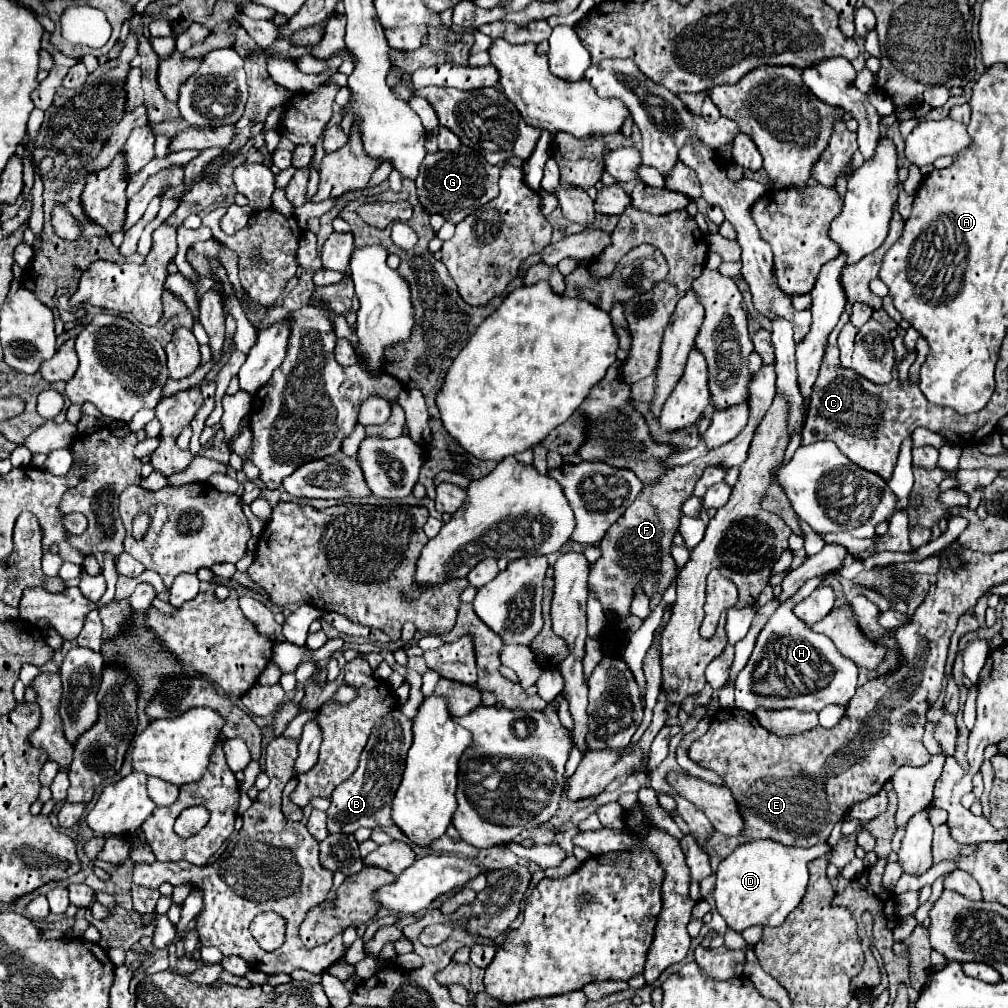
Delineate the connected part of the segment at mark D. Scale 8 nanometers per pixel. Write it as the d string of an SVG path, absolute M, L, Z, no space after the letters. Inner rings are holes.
M753 840L737 846L717 868L717 886L713 898L719 914L727 920L727 926L737 932L743 932L755 924L783 924L787 914L797 908L805 896L809 882L807 864L831 850L828 843L820 843L813 848L795 848L769 840Z

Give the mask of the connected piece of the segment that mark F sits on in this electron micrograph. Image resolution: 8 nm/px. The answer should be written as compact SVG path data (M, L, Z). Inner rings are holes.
M763 366L757 374L753 386L751 386L751 414L747 426L727 442L725 446L719 446L717 450L711 450L707 456L693 460L685 466L671 468L655 486L645 486L637 500L625 510L625 514L607 530L605 538L599 542L601 558L591 564L589 572L589 592L597 596L603 610L611 620L621 622L629 618L629 602L633 602L633 586L641 586L645 594L651 598L653 594L665 594L665 590L671 586L671 582L677 578L677 564L671 556L673 536L679 530L679 522L683 516L683 504L689 496L693 496L695 482L701 478L705 466L721 464L725 468L741 466L747 458L747 450L751 444L751 438L769 410L773 398L775 398L775 370L773 366Z

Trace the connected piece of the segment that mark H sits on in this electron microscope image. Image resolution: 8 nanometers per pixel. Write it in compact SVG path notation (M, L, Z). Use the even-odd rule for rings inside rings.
M813 578L799 588L789 602L783 602L779 610L769 618L769 622L759 632L755 650L747 666L739 672L735 680L735 706L753 712L757 706L769 710L795 708L795 710L815 710L819 712L827 704L847 704L853 698L857 686L859 668L853 660L839 654L835 644L823 636L815 634L805 622L793 614L793 604L807 598L821 578Z

